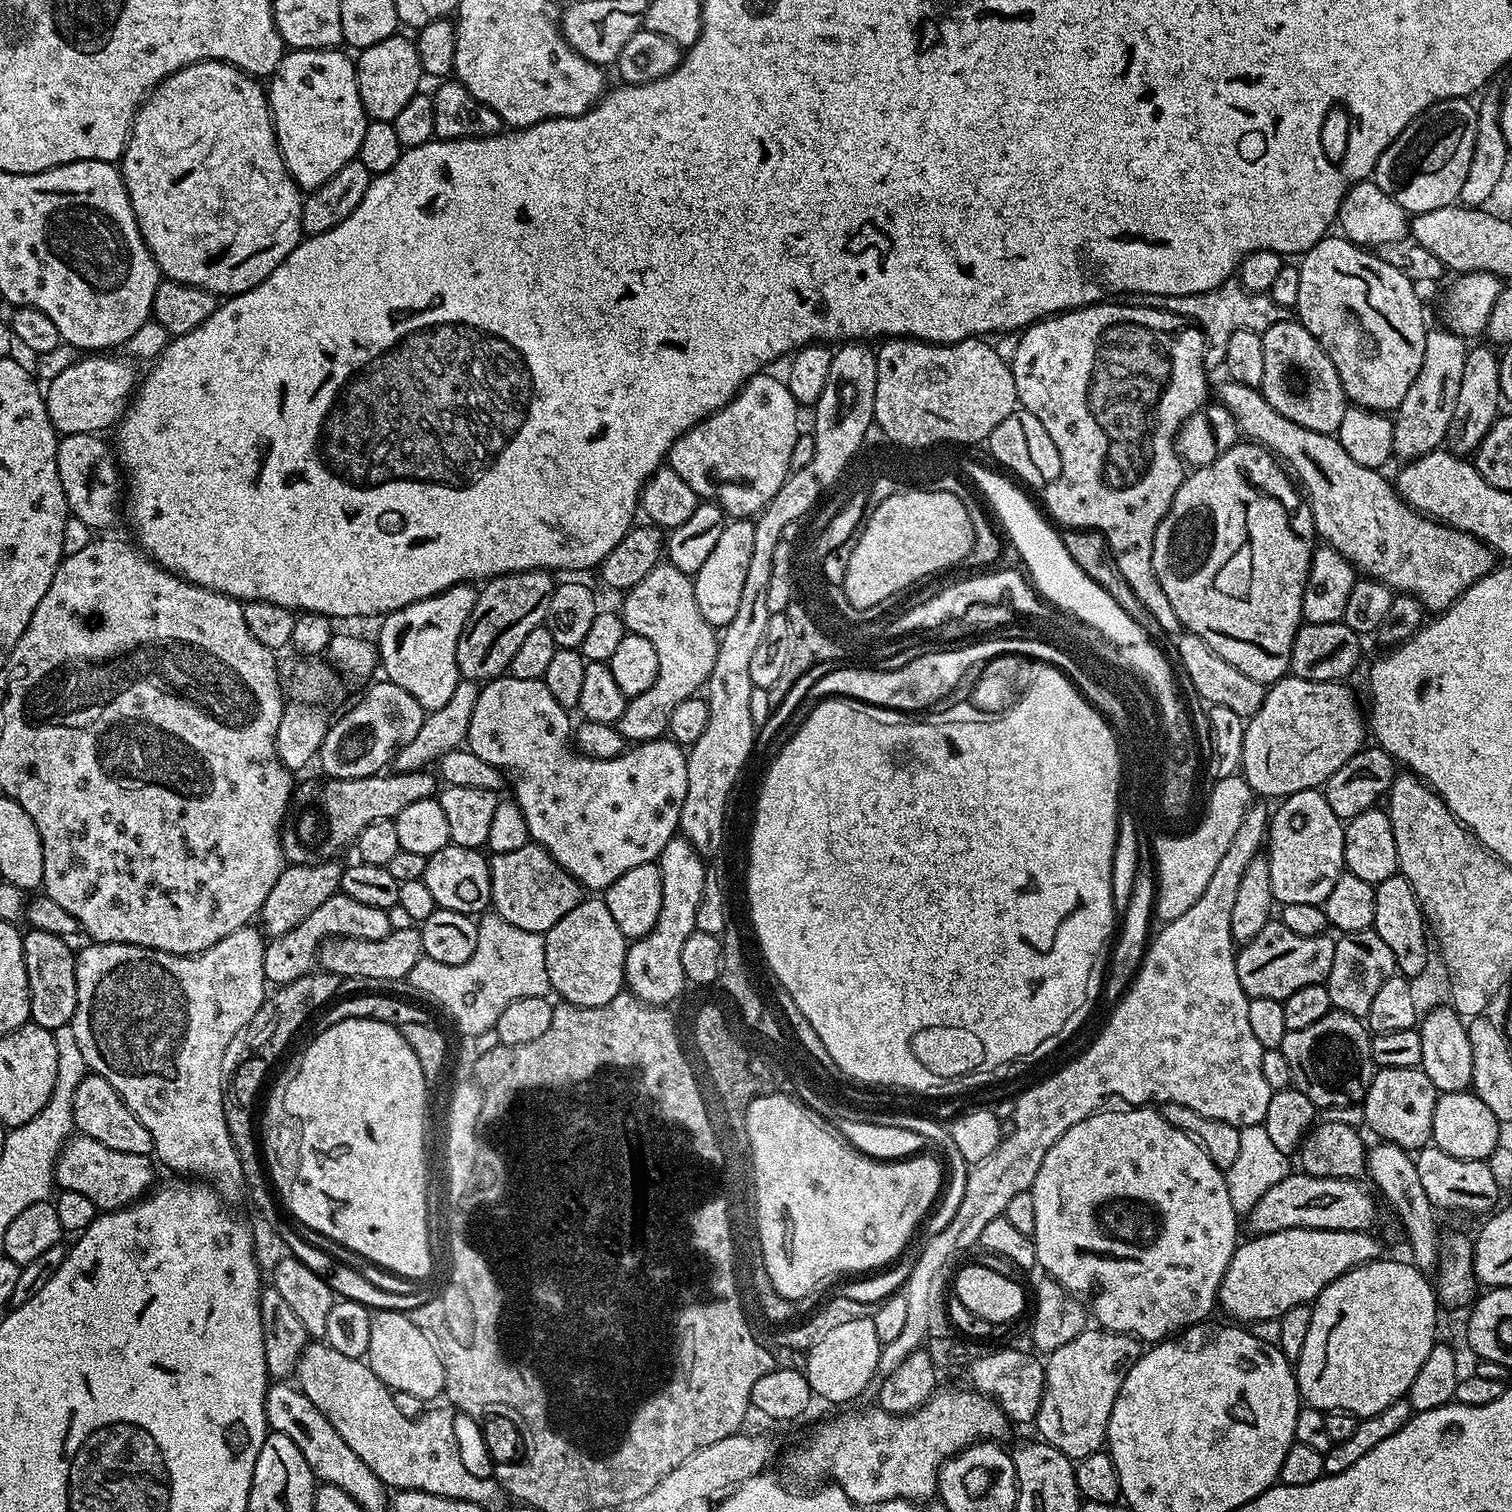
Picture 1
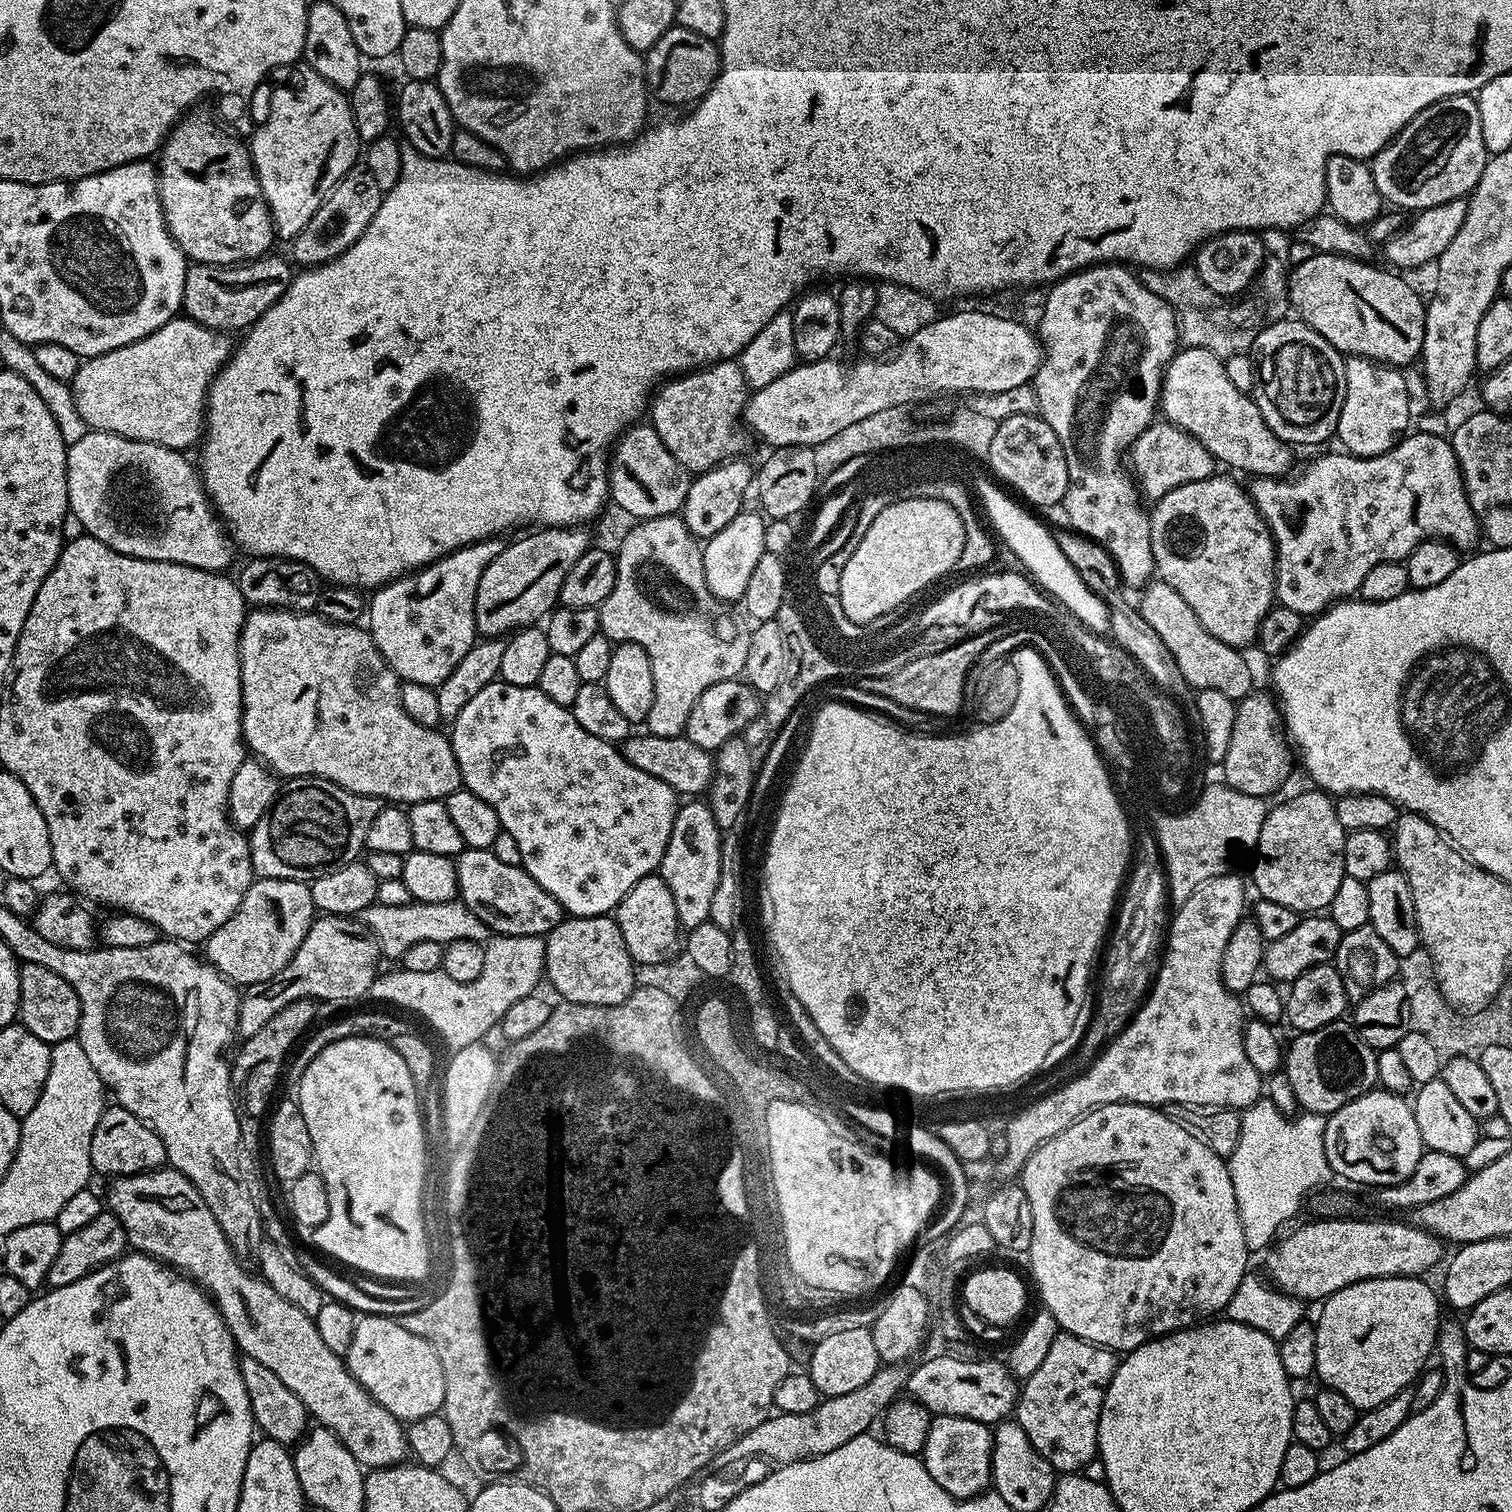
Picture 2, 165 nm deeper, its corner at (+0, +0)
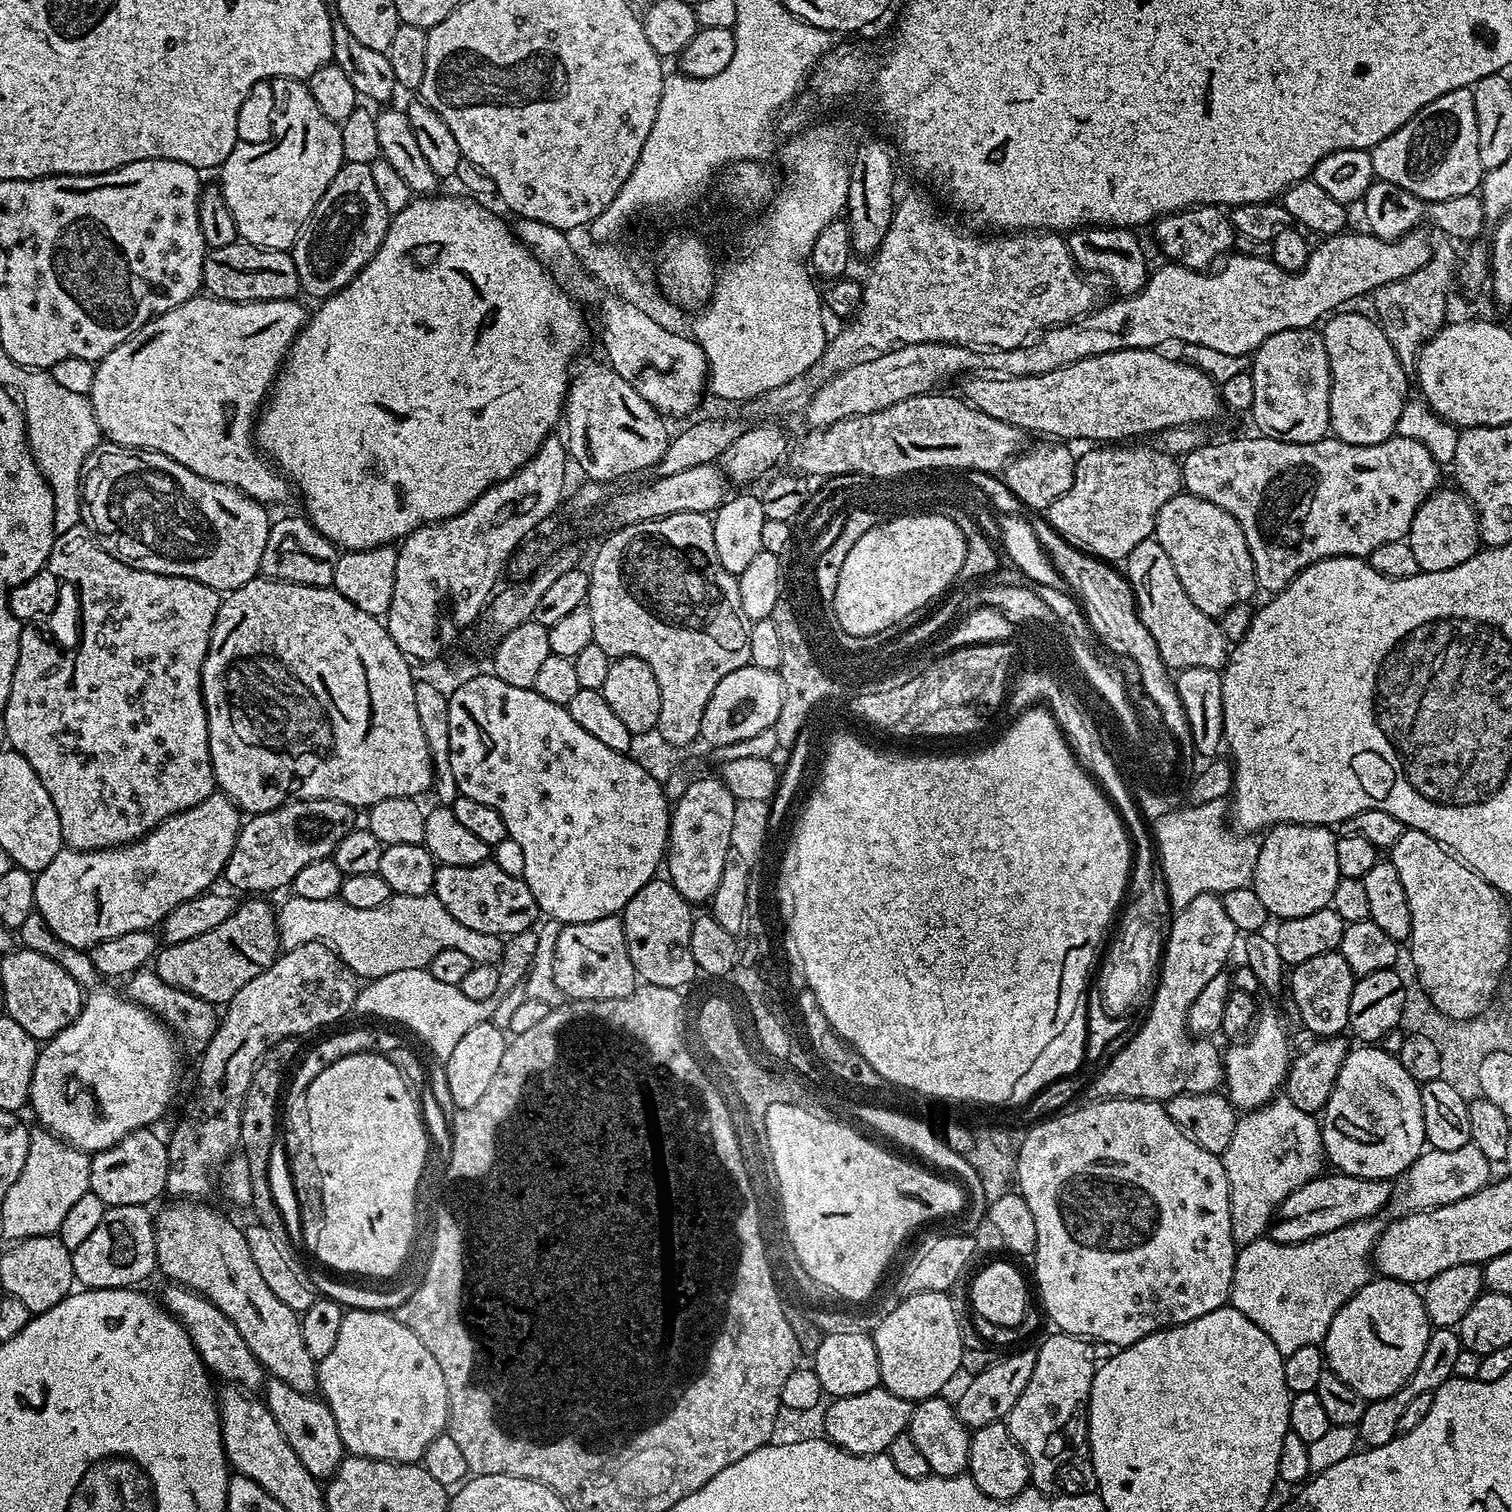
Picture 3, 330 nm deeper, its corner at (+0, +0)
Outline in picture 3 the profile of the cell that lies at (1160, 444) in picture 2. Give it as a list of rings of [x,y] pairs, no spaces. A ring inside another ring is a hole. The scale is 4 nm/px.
[[[1092,446],[1089,452],[1079,453],[1070,490],[1046,509],[1047,524],[1097,560],[1127,561],[1130,550],[1155,533],[1158,510],[1162,510],[1162,506],[1166,506],[1166,502],[1170,502],[1170,498],[1178,495],[1182,488],[1182,464],[1177,457],[1155,446],[1128,447],[1132,446]]]

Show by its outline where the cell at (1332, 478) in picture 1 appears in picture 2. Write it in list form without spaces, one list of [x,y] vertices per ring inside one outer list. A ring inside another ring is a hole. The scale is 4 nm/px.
[[[1181,347],[1172,357],[1172,361],[1164,367],[1158,405],[1163,419],[1169,424],[1186,430],[1194,438],[1198,438],[1198,442],[1202,442],[1202,446],[1206,446],[1206,450],[1210,450],[1212,459],[1221,465],[1229,464],[1230,467],[1237,468],[1240,472],[1250,472],[1250,476],[1254,478],[1285,475],[1293,467],[1293,449],[1284,441],[1279,440],[1274,434],[1274,430],[1270,430],[1266,426],[1266,418],[1262,418],[1255,399],[1249,393],[1238,390],[1234,386],[1234,382],[1230,382],[1230,378],[1226,378],[1224,360],[1215,356],[1209,348],[1191,347]]]

